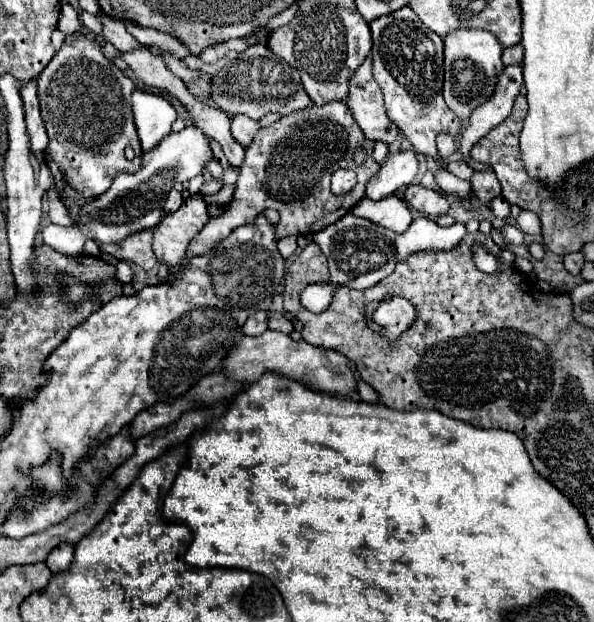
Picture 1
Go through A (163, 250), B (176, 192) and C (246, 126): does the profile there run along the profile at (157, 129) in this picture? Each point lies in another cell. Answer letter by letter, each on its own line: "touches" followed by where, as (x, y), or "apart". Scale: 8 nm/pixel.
A: apart
B: apart
C: apart

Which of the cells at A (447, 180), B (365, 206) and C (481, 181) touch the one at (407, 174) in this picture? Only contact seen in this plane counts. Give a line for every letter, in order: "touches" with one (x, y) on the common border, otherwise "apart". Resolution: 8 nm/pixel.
A: apart
B: touches (378, 200)
C: apart

